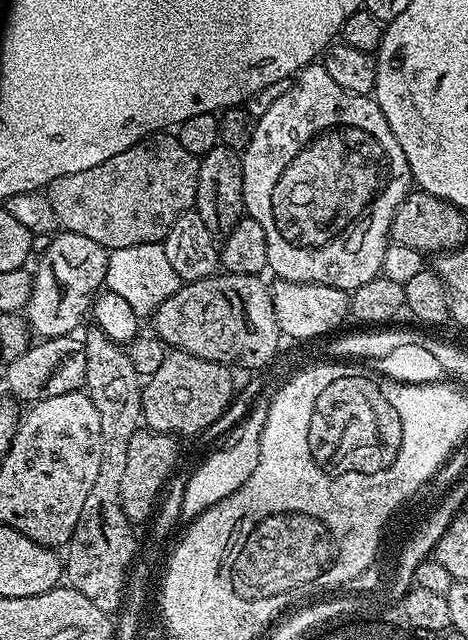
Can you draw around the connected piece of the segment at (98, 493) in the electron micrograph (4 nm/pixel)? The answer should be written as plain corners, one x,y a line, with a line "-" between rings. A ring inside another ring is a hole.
89,326
82,340
86,351
86,375
84,387
100,412
102,423
102,467
98,467
98,479
90,487
90,496
82,506
82,515
74,535
66,546
66,581
77,589
94,607
112,615
124,605
124,588
130,582
130,570
137,560
136,533
133,522
126,519
122,507
122,474
126,472
126,451
130,439
142,429
141,376
132,365
127,350
112,341
100,328

